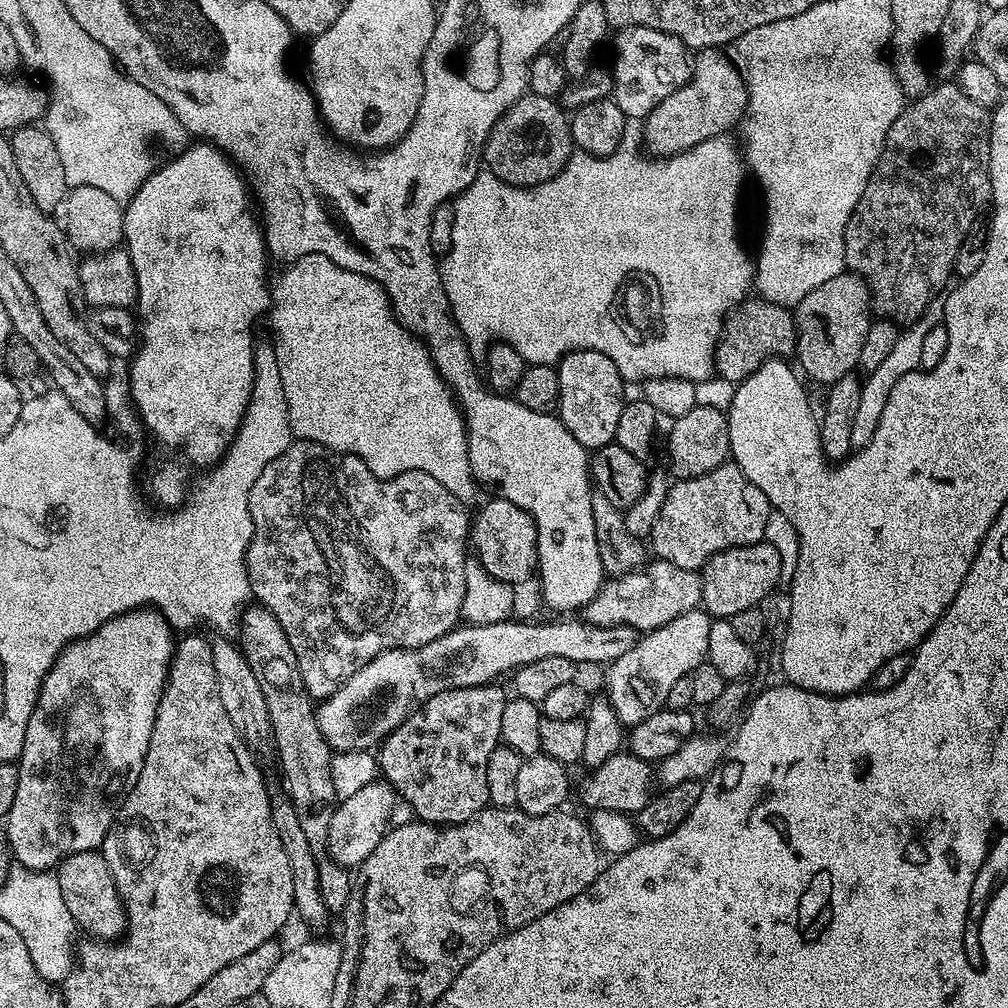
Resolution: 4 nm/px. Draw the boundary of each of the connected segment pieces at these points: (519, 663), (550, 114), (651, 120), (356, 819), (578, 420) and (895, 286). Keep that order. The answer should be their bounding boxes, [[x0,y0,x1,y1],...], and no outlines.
[[316,618,638,753],[482,94,573,188],[642,48,748,158],[328,782,398,870],[556,350,626,450],[844,82,992,326]]

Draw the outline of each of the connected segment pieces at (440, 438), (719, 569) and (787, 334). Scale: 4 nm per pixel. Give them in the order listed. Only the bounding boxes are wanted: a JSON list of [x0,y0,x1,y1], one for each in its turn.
[[270,254,478,506],[700,542,780,618],[715,299,796,385]]

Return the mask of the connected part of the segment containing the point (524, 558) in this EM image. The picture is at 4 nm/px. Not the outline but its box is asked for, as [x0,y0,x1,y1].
[470,498,537,586]

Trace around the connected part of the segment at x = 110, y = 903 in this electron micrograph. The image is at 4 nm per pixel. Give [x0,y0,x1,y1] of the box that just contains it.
[54,850,128,942]

